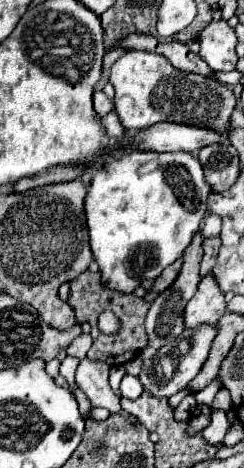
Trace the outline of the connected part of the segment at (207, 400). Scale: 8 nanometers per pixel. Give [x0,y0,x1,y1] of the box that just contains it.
[194,379,222,405]

